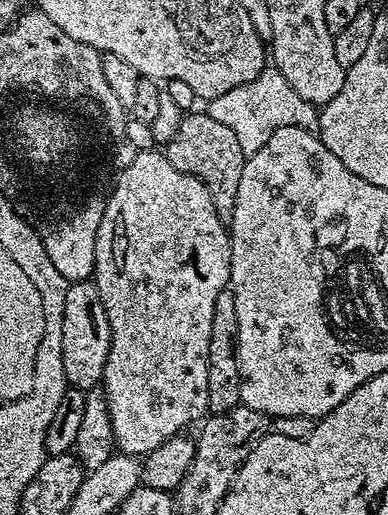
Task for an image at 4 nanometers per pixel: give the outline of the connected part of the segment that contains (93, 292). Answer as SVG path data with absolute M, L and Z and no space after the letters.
M95 281L71 283L66 292L66 308L62 312L62 372L71 389L90 391L103 383L106 356L110 356L110 320L102 308Z

